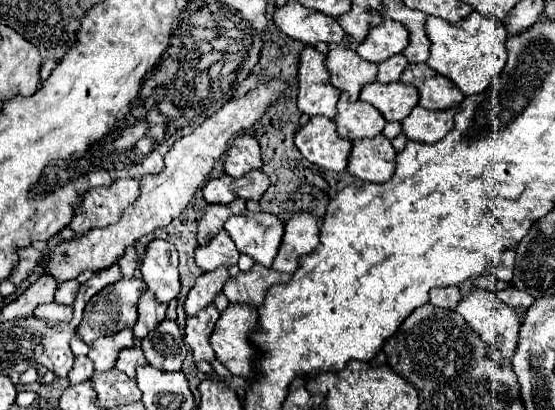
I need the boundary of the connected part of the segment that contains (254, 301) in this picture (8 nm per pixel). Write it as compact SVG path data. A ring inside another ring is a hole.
M253 265L249 273L239 273L237 277L231 277L223 293L229 299L229 303L245 303L259 307L265 301L267 291L277 285L277 283L289 283L291 275L287 273L277 273L273 269L267 269L263 265Z

